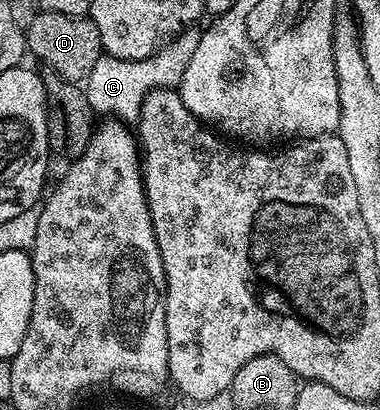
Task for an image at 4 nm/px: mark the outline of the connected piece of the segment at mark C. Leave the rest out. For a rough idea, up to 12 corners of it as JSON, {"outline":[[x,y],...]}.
{"outline":[[189,27],[152,57],[100,56],[86,82],[97,115],[135,122],[148,93],[176,89],[198,47]]}

